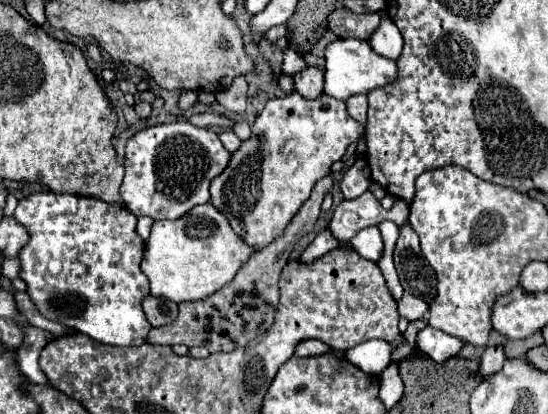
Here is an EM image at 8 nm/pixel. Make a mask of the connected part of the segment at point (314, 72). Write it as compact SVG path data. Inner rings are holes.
M308 67L294 77L294 91L306 99L316 99L322 95L322 71L316 67Z

